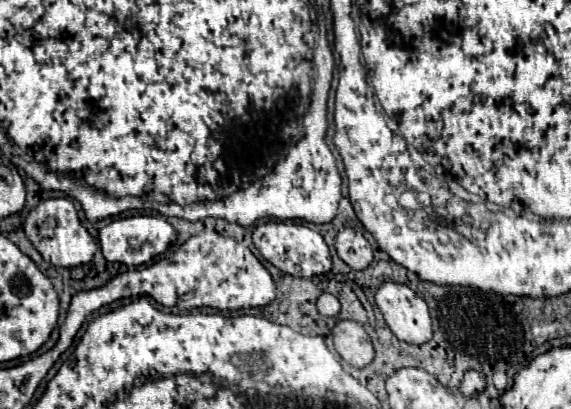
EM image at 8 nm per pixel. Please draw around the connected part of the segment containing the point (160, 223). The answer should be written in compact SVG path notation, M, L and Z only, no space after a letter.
M132 216L120 218L100 230L100 248L108 262L120 262L126 266L142 266L152 258L164 254L176 242L176 230L164 220L154 216Z

